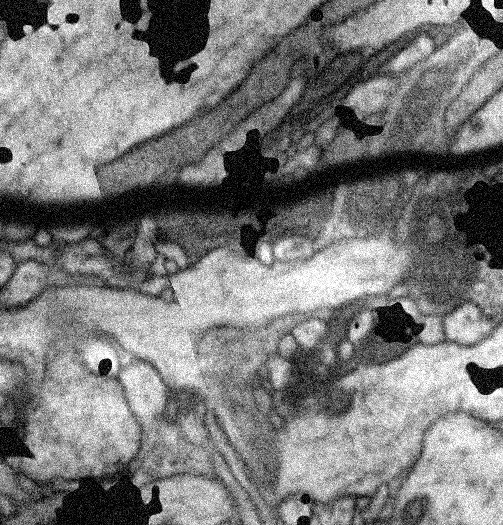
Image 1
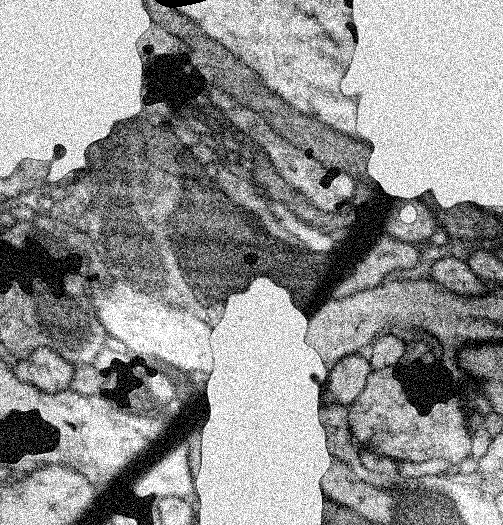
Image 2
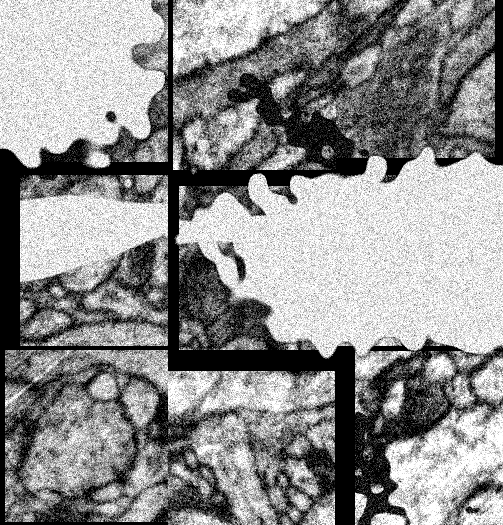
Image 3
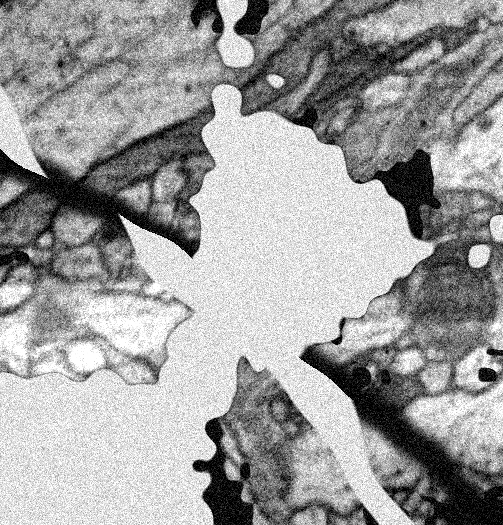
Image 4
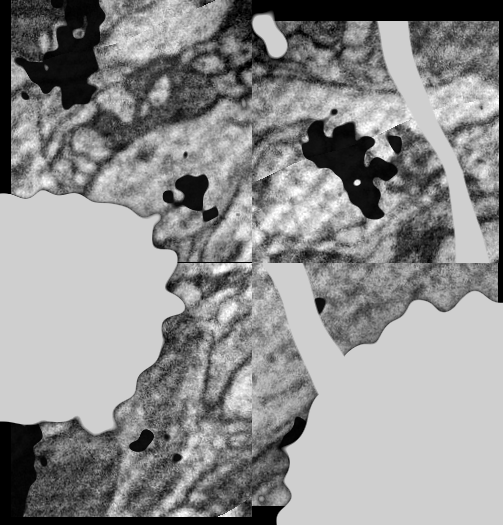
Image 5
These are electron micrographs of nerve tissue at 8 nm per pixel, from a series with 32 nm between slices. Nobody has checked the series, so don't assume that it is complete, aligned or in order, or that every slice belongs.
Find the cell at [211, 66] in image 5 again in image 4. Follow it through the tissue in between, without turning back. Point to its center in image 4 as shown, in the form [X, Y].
[407, 364]

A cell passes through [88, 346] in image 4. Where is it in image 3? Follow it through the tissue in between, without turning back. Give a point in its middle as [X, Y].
[103, 386]

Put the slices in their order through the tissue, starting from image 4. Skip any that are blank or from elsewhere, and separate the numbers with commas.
4, 1, 2, 3, 5

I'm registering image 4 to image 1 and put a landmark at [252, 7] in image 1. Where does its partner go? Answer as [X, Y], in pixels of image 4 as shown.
[275, 1]

